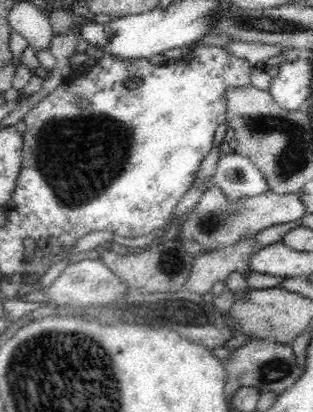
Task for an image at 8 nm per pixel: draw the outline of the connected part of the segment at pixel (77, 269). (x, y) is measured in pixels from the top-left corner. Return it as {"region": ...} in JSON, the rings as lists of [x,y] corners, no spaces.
{"region":[[[86,255],[80,257],[77,263],[71,265],[51,284],[47,292],[37,290],[32,294],[18,298],[25,303],[52,302],[54,306],[99,306],[113,303],[128,293],[126,287],[117,279],[117,275],[109,271],[101,260],[100,255]]]}

